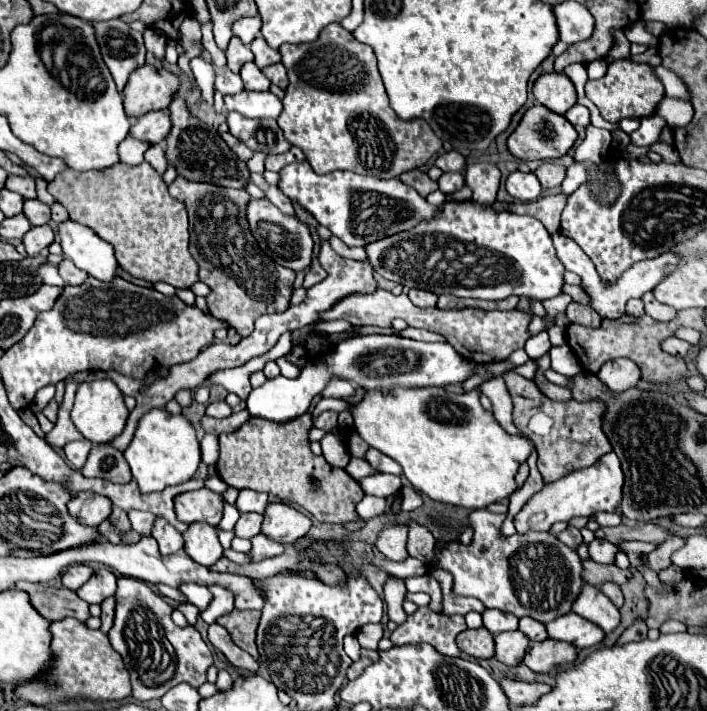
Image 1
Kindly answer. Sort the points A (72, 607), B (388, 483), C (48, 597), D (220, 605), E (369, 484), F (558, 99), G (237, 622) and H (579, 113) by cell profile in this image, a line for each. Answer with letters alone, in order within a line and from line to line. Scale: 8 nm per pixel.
A C
B E
D
F
G
H

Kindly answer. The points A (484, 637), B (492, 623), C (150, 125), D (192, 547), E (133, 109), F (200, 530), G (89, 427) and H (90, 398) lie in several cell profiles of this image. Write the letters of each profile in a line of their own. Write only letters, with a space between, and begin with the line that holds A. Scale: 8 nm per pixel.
A
B
C
D F
E
G H

